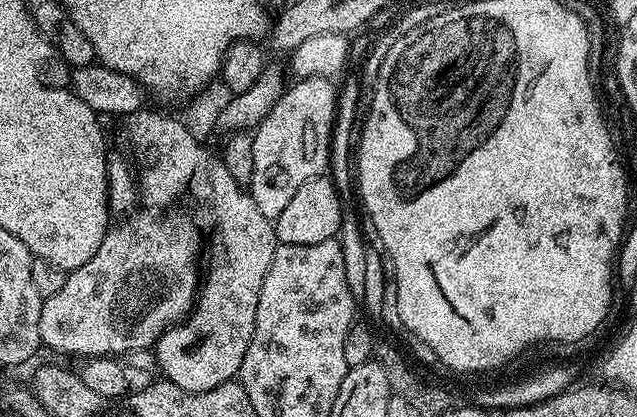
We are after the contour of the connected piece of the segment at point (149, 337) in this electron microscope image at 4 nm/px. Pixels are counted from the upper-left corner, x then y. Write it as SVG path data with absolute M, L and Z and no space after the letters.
M138 210L119 219L107 231L104 242L100 242L100 250L96 250L84 266L67 271L64 287L42 302L40 338L47 349L81 358L122 358L141 348L153 349L169 328L190 315L200 295L198 240L190 236L189 218L173 212L159 214L154 210Z

